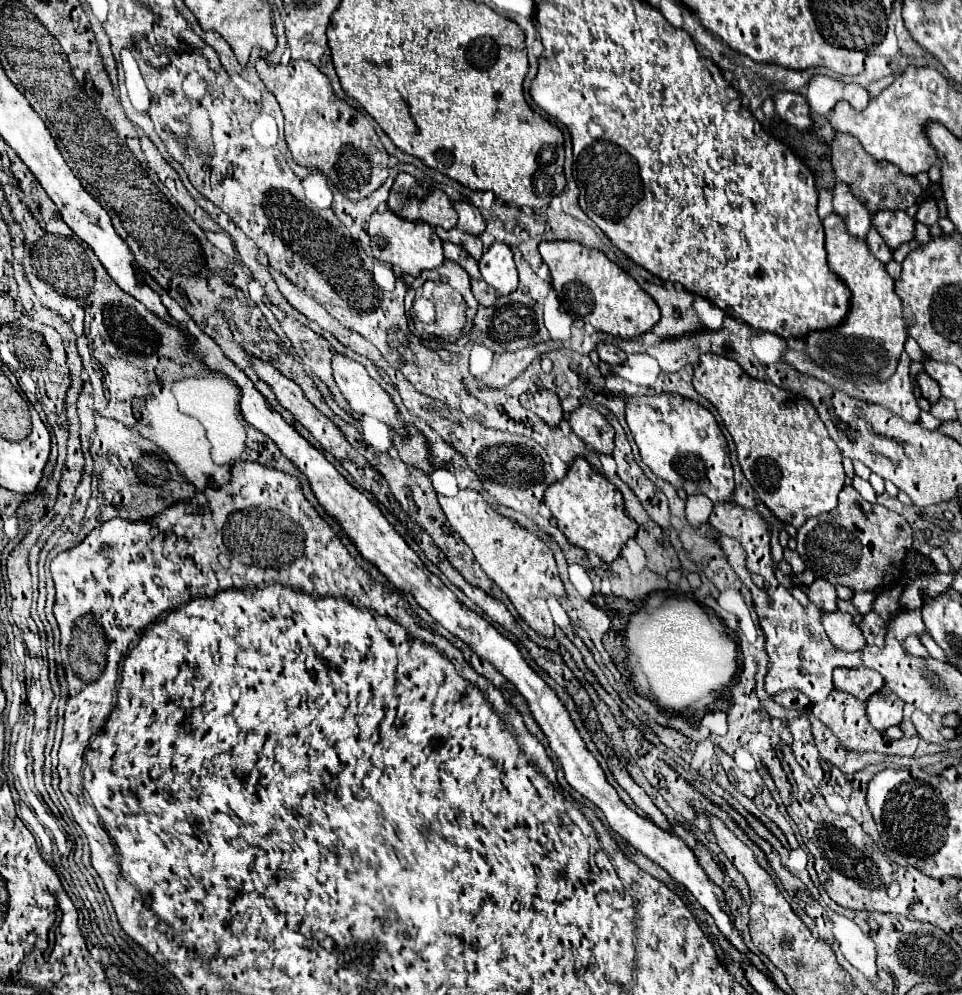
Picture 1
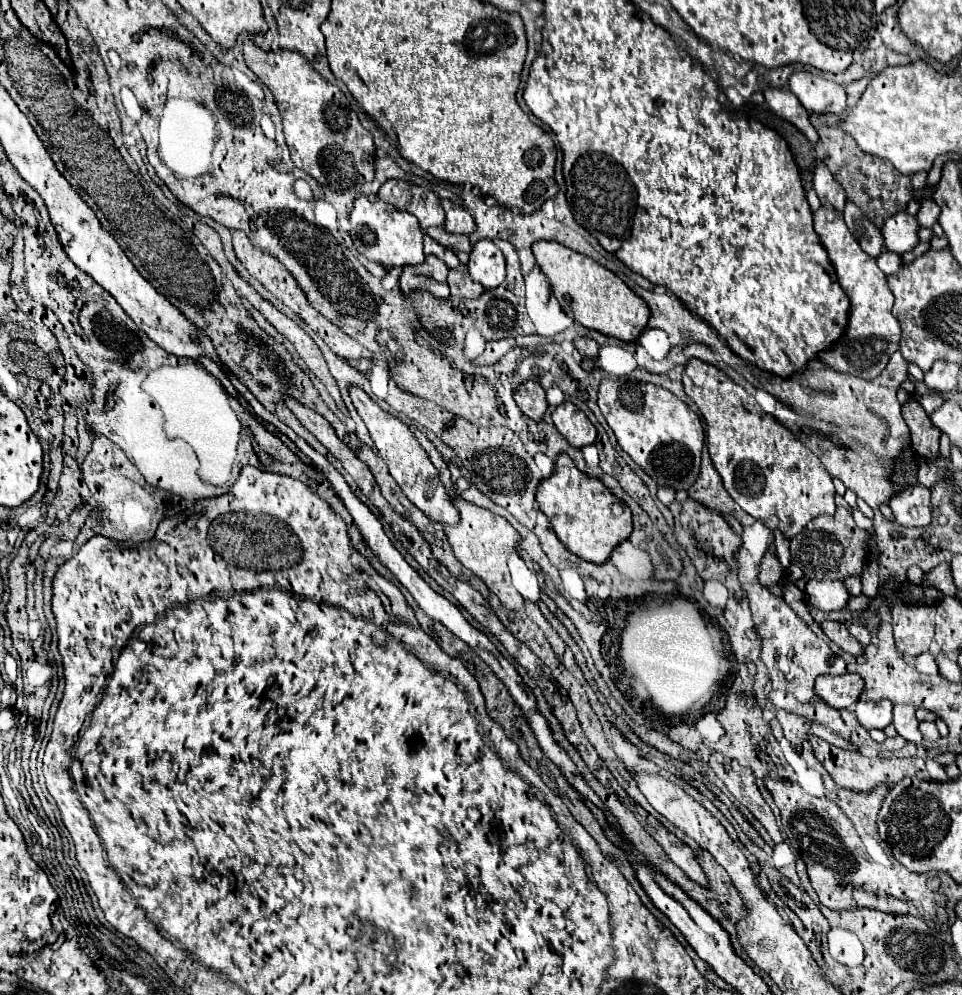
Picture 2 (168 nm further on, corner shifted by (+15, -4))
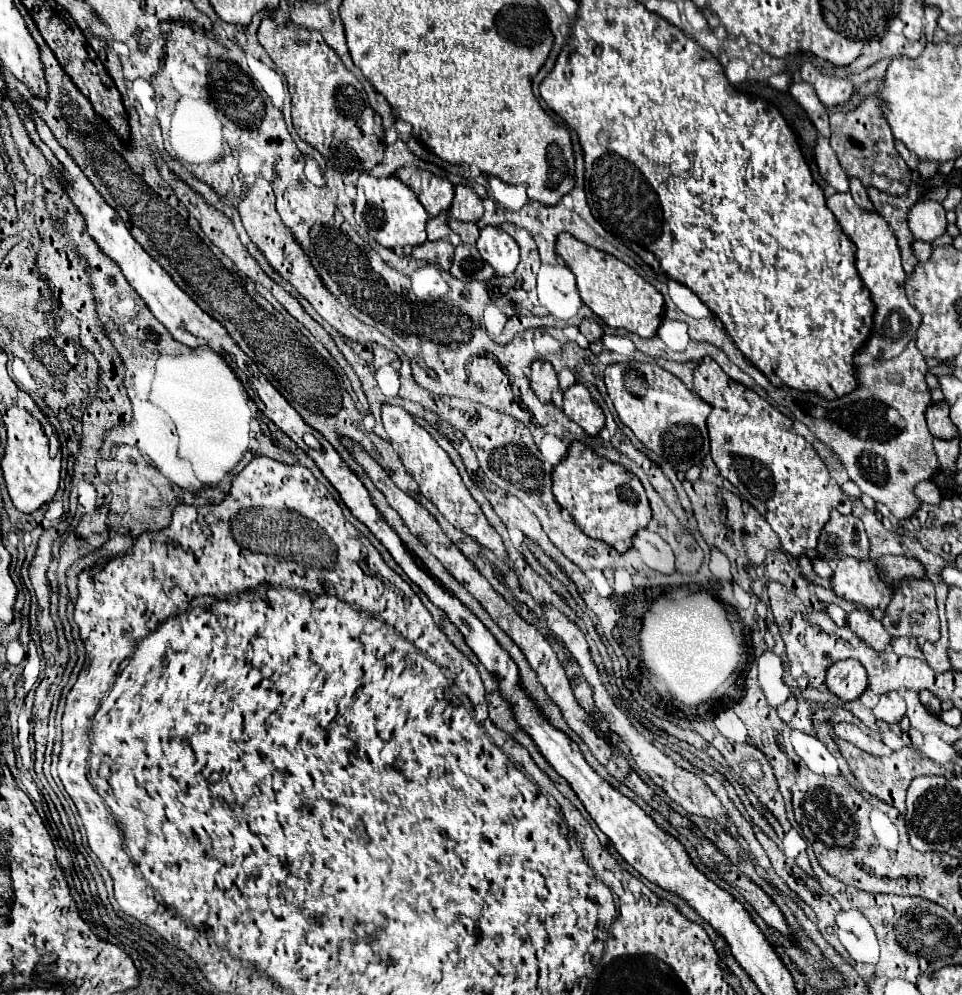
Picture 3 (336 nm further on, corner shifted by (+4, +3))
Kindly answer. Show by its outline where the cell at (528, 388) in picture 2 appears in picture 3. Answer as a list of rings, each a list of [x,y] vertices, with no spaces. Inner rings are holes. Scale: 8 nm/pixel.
[[[537,360],[537,362],[531,364],[531,378],[529,378],[529,382],[531,382],[531,390],[535,392],[537,398],[541,398],[543,404],[549,404],[553,400],[551,398],[553,390],[559,388],[555,370],[545,360]]]

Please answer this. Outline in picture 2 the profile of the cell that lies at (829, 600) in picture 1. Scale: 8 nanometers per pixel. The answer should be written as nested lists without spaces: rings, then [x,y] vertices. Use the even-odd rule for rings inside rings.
[[[812,579],[806,585],[806,595],[812,605],[816,605],[820,611],[826,611],[826,613],[840,611],[842,607],[846,607],[846,603],[850,599],[850,593],[842,581]]]

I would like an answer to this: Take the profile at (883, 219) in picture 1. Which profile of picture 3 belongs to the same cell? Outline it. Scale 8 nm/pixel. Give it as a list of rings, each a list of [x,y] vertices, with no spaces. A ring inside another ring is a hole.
[[[919,200],[907,214],[907,224],[915,240],[933,242],[937,236],[945,234],[945,210],[939,202]]]

